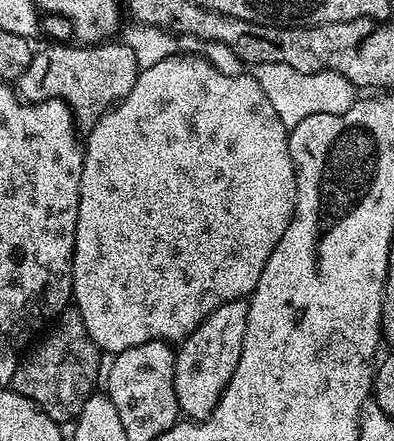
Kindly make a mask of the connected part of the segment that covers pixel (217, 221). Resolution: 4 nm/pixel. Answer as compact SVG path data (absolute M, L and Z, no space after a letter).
M181 52L154 64L154 68L141 70L127 96L87 131L72 253L72 302L86 324L86 332L90 332L101 352L108 353L109 350L109 355L115 356L126 348L147 342L179 344L191 336L194 328L198 328L214 308L251 295L296 207L296 169L288 147L288 131L289 127L282 124L278 112L274 112L274 104L266 100L266 92L262 92L255 76L251 73L227 74L214 63L199 58L196 52Z

